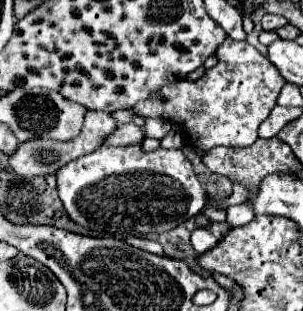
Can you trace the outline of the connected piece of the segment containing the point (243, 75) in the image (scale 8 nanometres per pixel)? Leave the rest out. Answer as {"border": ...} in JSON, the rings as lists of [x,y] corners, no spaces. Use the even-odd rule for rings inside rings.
{"border":[[[225,40],[215,56],[219,58],[217,66],[207,70],[197,82],[179,80],[163,86],[157,96],[139,102],[133,110],[145,118],[163,118],[183,124],[187,142],[193,148],[211,150],[215,146],[251,146],[259,138],[257,128],[273,110],[285,80],[281,80],[277,68],[247,42]]]}

